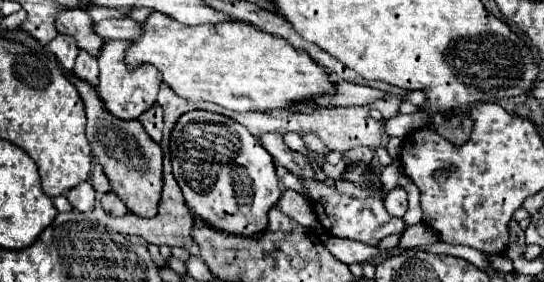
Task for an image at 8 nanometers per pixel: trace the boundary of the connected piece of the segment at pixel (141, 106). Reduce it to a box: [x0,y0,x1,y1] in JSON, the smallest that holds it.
[97,40,161,120]

